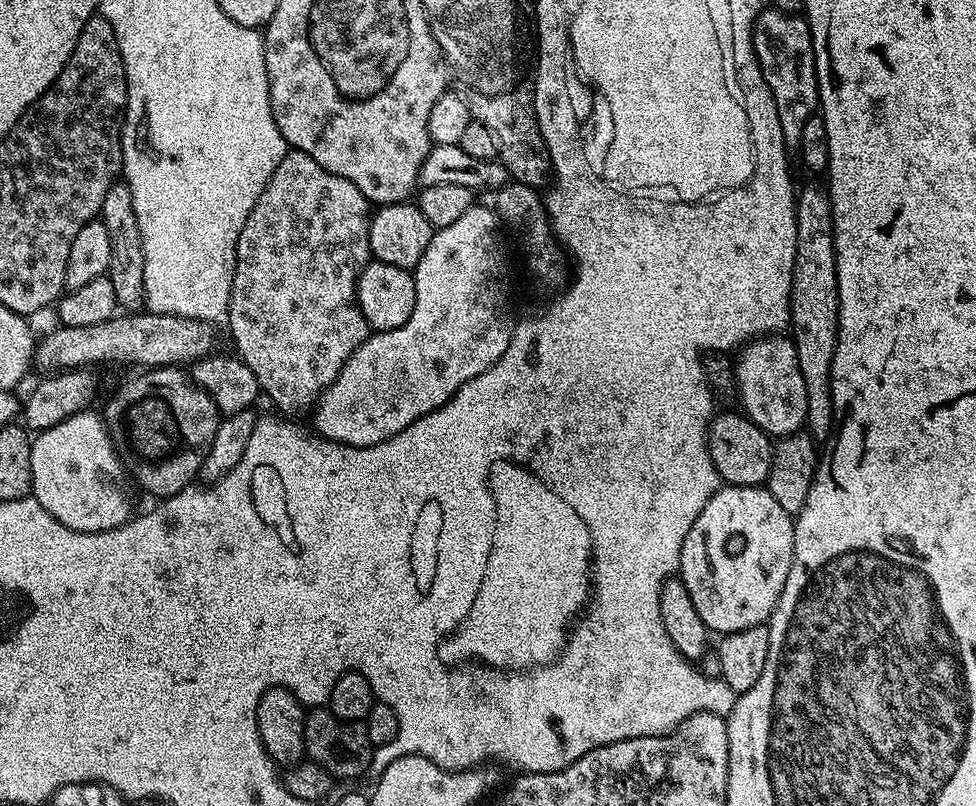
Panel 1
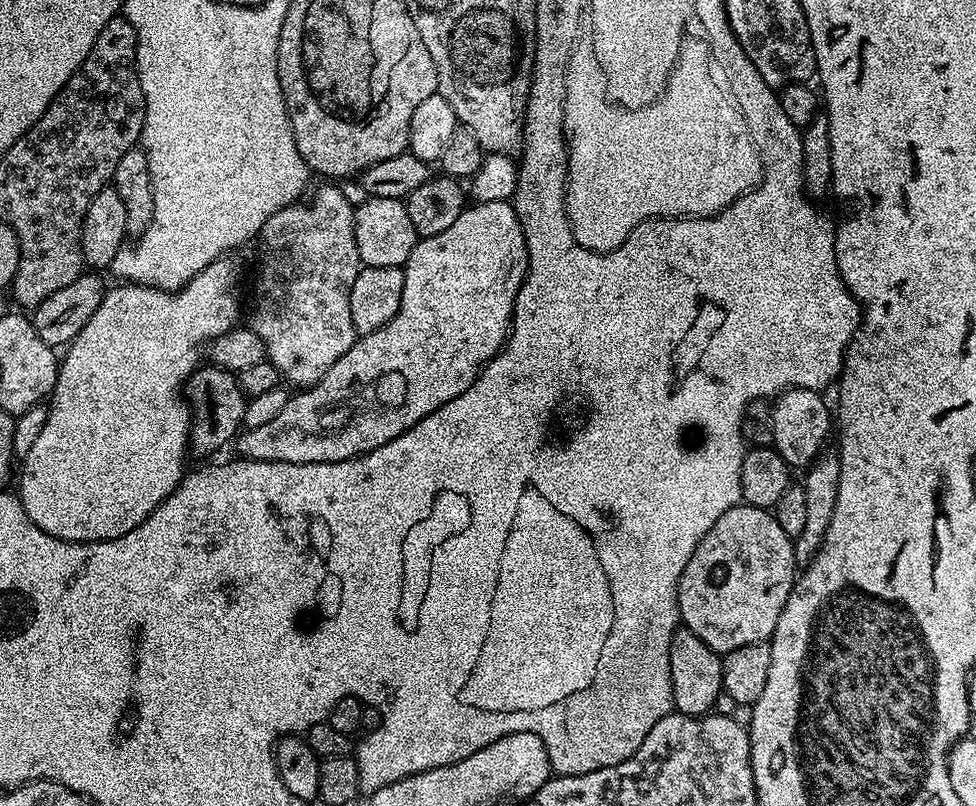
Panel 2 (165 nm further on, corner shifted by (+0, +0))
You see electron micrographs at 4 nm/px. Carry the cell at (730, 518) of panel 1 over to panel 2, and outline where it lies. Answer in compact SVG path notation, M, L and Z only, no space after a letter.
M743 502L735 504L698 542L686 570L680 575L678 606L683 627L689 628L706 646L721 654L738 650L738 646L765 643L778 626L782 606L798 579L796 555L792 549L793 537L778 526L775 515L769 509L755 508Z

